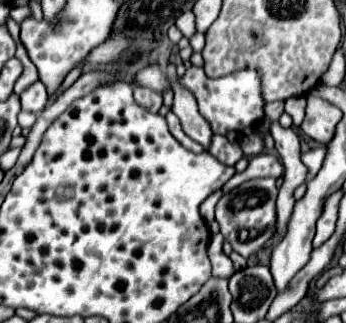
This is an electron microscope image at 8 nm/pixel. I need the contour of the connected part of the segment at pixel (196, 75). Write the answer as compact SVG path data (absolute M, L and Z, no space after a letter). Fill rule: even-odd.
M189 67L181 83L191 89L199 103L199 113L207 119L213 133L225 135L227 131L243 131L245 127L255 125L263 117L261 101L261 77L255 71L237 71L227 77L211 79L205 75L203 67Z

